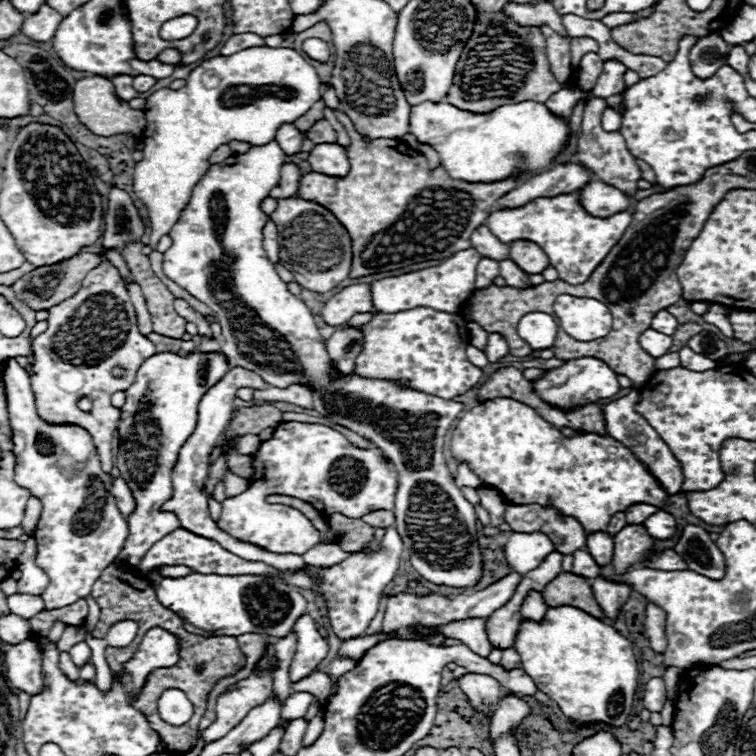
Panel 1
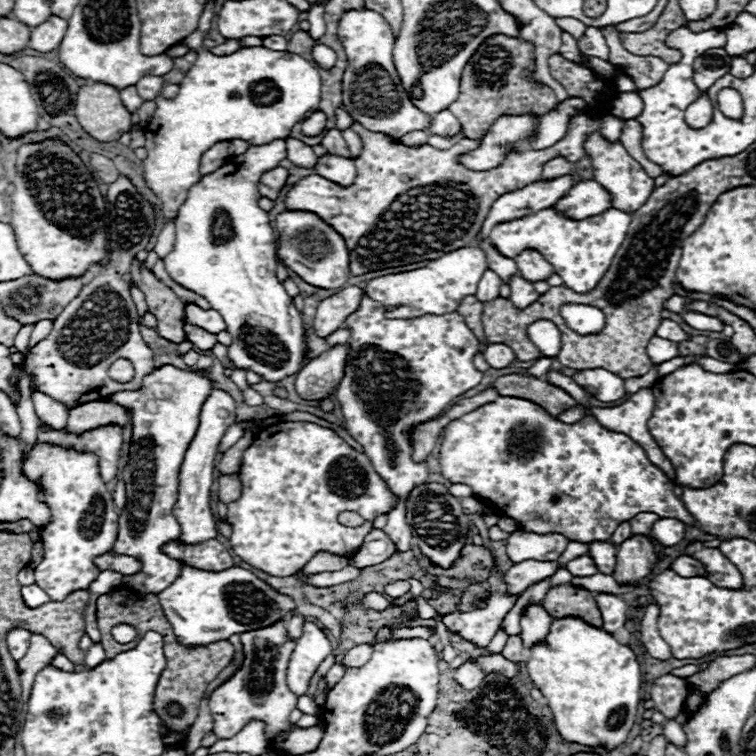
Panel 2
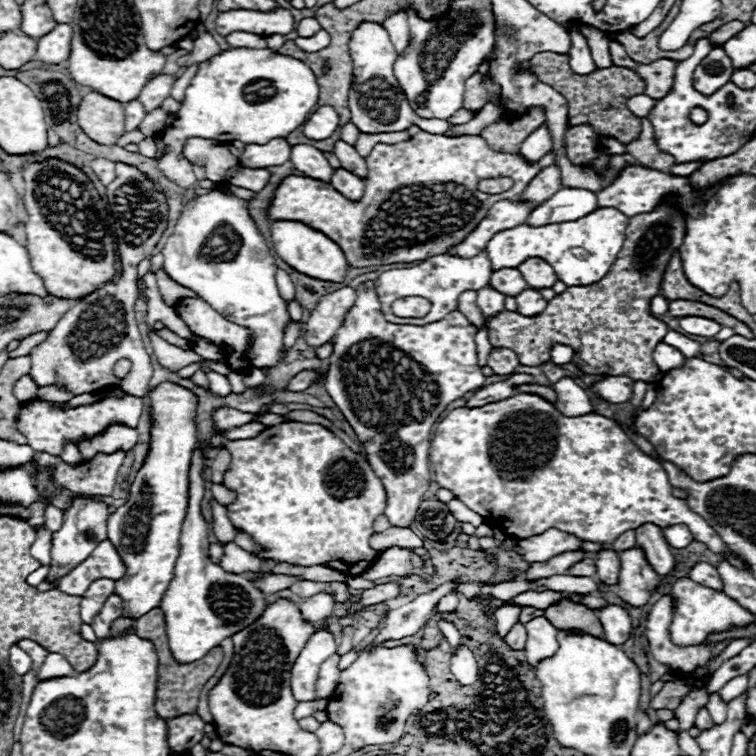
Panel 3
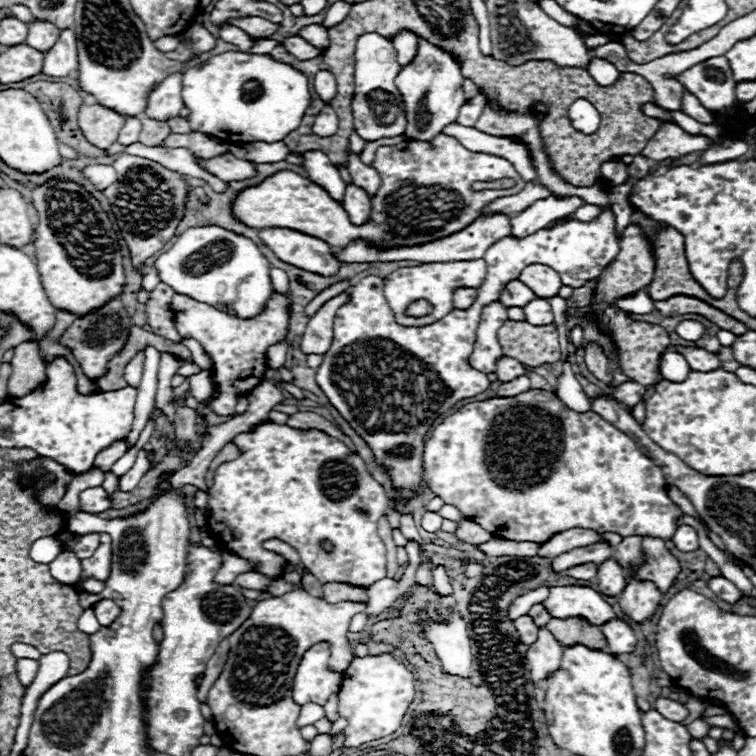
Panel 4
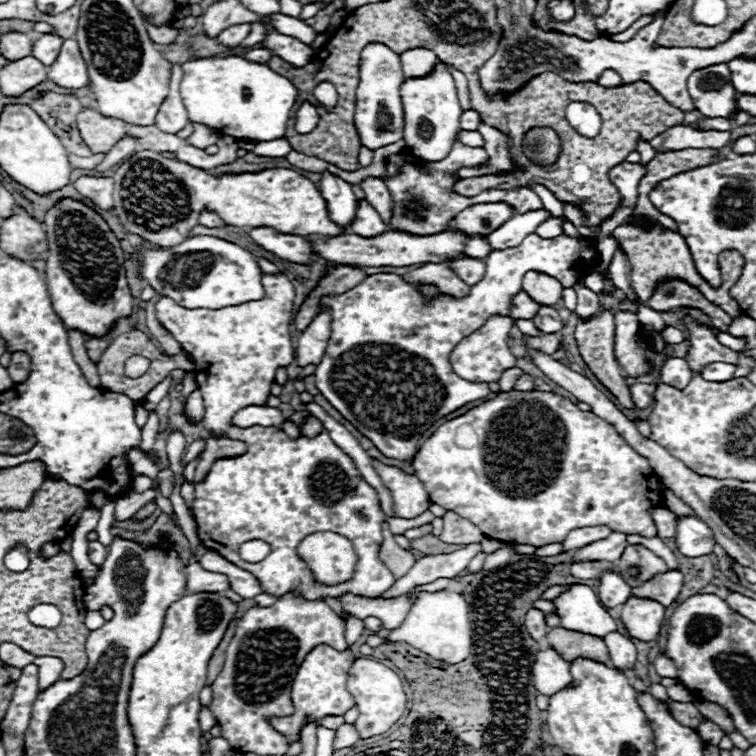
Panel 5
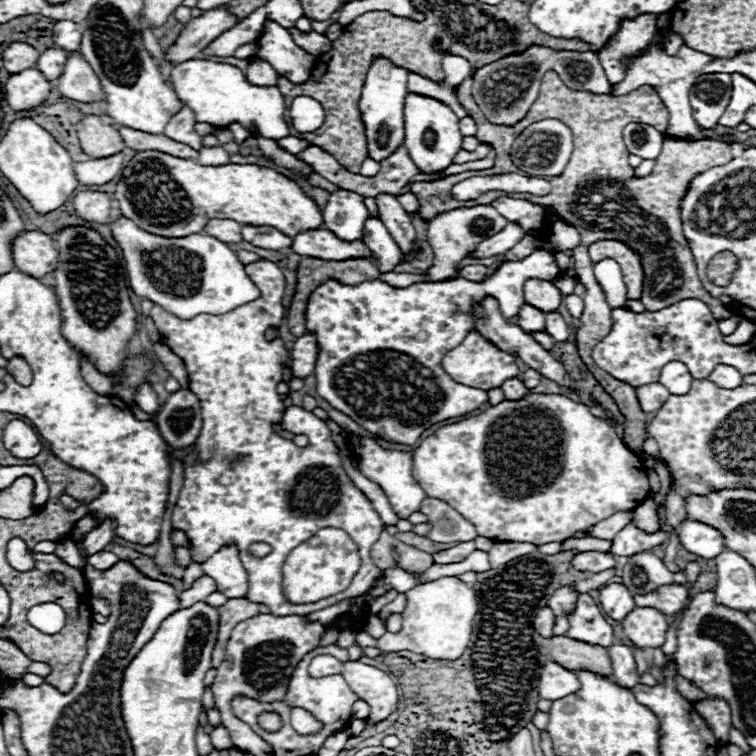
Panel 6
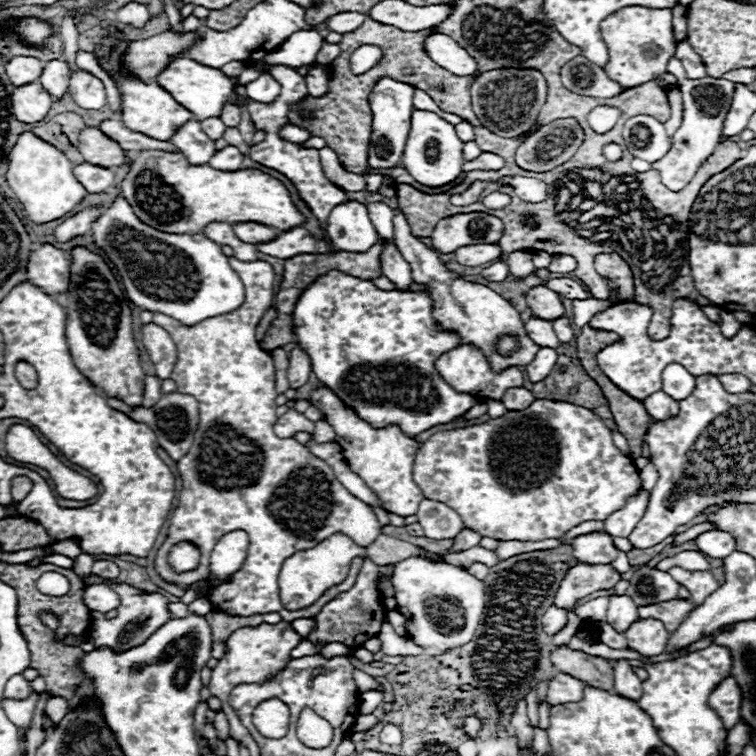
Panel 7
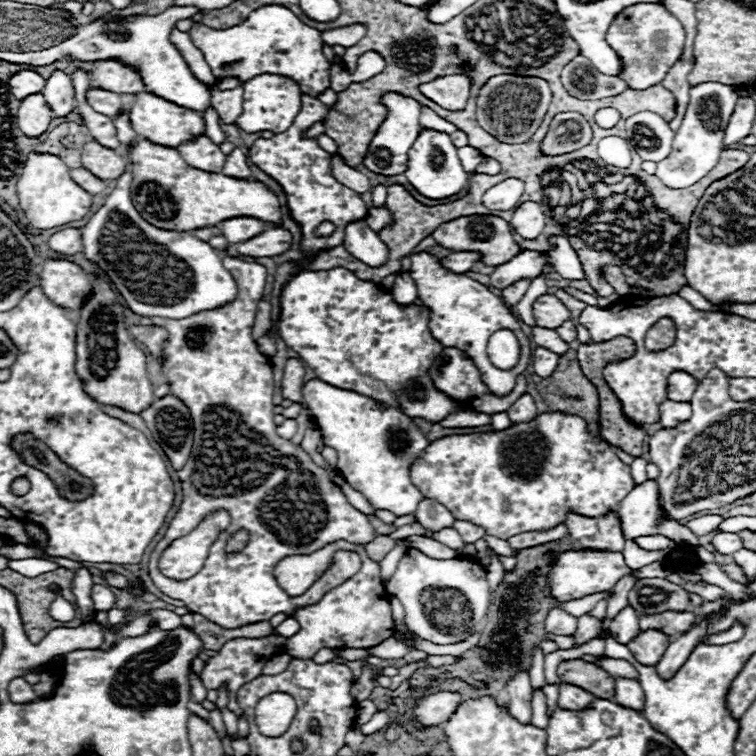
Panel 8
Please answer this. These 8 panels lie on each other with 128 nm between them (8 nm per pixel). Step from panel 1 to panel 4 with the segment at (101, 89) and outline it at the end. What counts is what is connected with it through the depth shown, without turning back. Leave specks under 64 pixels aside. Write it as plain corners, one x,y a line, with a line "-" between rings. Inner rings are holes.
100,104
82,106
78,112
78,126
86,140
100,150
106,150
110,144
116,142
118,132
126,124
126,118
116,114
114,110
106,110

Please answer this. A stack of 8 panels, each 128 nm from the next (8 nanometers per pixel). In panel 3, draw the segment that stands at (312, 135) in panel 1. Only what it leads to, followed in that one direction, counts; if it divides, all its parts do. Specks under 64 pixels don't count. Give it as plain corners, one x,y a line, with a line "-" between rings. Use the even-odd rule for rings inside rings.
338,142
336,144
336,148
334,148
334,154
336,154
336,158
340,160
340,164
342,164
342,168
346,168
346,170
350,170
352,174
356,174
358,178
366,178
366,160
356,152
356,148
354,146
350,146
350,144
346,144
346,142

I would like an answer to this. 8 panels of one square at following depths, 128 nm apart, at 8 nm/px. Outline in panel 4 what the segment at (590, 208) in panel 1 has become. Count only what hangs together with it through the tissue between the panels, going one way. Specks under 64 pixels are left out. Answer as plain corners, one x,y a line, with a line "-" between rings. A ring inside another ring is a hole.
548,196
544,200
538,200
532,206
528,206
526,210
522,210
520,214
510,218
510,226
512,226
510,234
514,238
524,238
524,236
532,234
534,230
546,228
556,218
566,218
570,212
574,212
582,204
584,202
580,198
562,198
560,200
560,198

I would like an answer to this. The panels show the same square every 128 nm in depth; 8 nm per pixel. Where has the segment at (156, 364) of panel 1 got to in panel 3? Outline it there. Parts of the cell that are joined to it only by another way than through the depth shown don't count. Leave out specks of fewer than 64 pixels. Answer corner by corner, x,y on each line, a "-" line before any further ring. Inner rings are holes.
164,382
152,392
154,428
150,454
130,486
132,496
106,522
108,540
118,550
122,562
126,562
126,574
114,582
114,594
122,598
124,618
138,620
160,606
162,594
174,578
174,566
180,556
180,532
188,510
188,472
196,450
194,414
196,396
190,390

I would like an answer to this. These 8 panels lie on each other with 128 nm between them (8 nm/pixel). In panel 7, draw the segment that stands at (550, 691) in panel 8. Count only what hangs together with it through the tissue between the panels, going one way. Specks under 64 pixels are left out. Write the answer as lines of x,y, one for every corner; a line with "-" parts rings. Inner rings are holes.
544,700
540,706
538,706
538,726
542,729
547,729
550,724
550,708
552,704
548,700

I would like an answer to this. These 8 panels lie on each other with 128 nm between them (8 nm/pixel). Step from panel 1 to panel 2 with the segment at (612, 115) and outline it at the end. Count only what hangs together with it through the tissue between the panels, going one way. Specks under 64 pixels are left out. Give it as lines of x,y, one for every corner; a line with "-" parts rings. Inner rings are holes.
602,116
600,118
600,134
604,140
608,142
616,142
620,138
620,132
622,132
622,120
616,118
616,116

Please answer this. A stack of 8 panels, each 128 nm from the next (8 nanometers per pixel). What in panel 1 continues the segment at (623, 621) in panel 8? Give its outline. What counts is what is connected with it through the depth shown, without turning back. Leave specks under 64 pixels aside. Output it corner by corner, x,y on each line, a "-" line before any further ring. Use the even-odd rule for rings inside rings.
608,532
588,534
586,536
586,550
594,556
598,566
606,568
612,564
612,552
614,552
614,540

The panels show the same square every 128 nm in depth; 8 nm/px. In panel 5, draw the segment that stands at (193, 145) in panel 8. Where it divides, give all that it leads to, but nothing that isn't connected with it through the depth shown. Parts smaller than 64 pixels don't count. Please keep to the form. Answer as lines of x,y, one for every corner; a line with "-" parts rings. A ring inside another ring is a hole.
172,64
170,92
156,118
156,126
168,134
178,134
190,122
186,106
180,96
180,80
182,80
182,68
180,64

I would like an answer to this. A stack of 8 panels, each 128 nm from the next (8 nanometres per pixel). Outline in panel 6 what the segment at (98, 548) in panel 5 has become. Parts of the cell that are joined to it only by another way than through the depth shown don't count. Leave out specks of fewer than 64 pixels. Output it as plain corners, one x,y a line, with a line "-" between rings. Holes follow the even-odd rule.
98,552
98,554
90,556
88,562
90,562
96,570
108,570
108,568
112,568
112,566
118,562
118,558
116,558
116,554
112,554
112,552

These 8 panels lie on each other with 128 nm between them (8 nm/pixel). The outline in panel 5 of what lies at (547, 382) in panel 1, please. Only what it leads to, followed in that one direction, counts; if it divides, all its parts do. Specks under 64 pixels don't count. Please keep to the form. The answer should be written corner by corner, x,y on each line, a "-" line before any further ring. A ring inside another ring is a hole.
634,384
630,386
630,394
634,404
644,410
650,404
654,404
654,394
656,394
656,384

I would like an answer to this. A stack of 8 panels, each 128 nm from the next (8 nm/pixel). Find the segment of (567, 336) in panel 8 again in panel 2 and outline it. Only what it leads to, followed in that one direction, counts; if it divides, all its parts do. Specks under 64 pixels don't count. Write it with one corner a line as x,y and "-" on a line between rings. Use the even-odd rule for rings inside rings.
514,276
512,282
510,282
510,300
516,308
524,310
528,308
532,302
536,302
540,298
540,294
534,290
534,286
530,282
526,282
522,276

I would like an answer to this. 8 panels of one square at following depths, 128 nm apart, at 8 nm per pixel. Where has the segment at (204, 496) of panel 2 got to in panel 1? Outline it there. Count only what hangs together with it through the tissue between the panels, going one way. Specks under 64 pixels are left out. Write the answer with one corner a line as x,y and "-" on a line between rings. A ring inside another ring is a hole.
232,368
232,370
226,372
222,382
214,384
204,394
204,398
198,406
198,426
196,426
194,434
190,436
190,442
186,442
186,446
182,446
182,454
178,454
178,466
174,466
174,474
172,474
174,498
170,502
166,502
161,508
162,511
174,512
178,516
182,528
186,528
186,530
190,530
198,536
218,540
218,542
222,540
222,530
210,518
208,492
206,492
206,480
208,480
208,474
210,474
210,454
212,454
214,446
218,444
222,432
226,430
226,426
232,418
234,392
240,386
250,386
250,384
266,384
266,382
262,382
262,378
258,378
258,374
254,374
250,370

